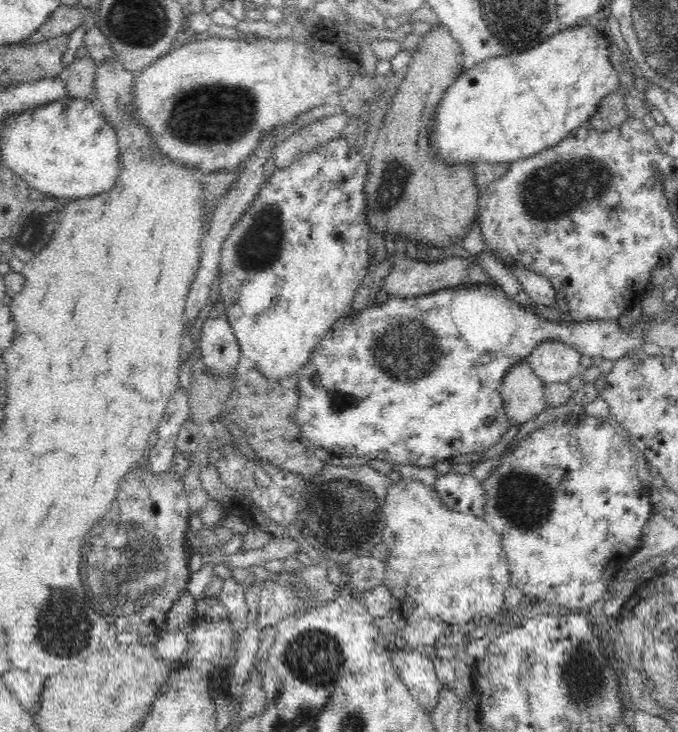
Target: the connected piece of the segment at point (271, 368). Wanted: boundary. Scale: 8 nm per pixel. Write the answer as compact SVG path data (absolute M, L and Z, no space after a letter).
M342 136L328 145L319 146L313 152L294 160L288 169L282 171L276 169L270 180L263 182L260 192L256 194L246 212L236 220L234 228L226 236L227 240L224 242L219 264L220 294L225 306L225 314L237 338L241 354L254 362L254 368L268 380L282 380L282 378L299 374L300 370L310 361L312 352L321 343L321 340L332 330L334 324L349 312L356 290L360 288L364 276L368 274L368 266L371 264L368 251L370 248L369 236L374 234L365 217L364 188L368 168L370 168L369 160L369 151L363 154L359 148L350 146L347 139Z

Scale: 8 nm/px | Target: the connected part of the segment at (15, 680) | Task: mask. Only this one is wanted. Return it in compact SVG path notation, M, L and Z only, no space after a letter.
M12 667L1 678L14 692L19 703L33 714L39 707L37 702L43 689L45 676L38 676L34 672L20 671Z

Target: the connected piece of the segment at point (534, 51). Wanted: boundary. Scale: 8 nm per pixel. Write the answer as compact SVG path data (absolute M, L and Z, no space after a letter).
M587 24L585 27L568 28L564 31L547 38L542 44L528 50L528 52L514 53L508 56L495 56L484 60L484 62L476 63L474 68L466 69L460 73L460 76L445 90L444 96L440 103L437 104L438 110L434 114L434 128L430 134L430 147L434 151L438 160L446 164L472 164L472 163L492 163L492 164L510 164L515 161L526 159L527 157L538 154L546 148L554 147L570 136L571 132L581 125L585 125L596 110L598 103L606 94L617 92L620 88L620 80L614 70L614 67L608 60L609 50L606 40L606 24L597 28Z

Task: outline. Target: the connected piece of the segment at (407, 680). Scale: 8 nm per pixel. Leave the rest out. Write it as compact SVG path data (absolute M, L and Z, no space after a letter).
M393 648L391 660L398 678L408 687L412 696L432 712L442 689L434 671L432 657L424 649L414 653L414 650L405 652Z

